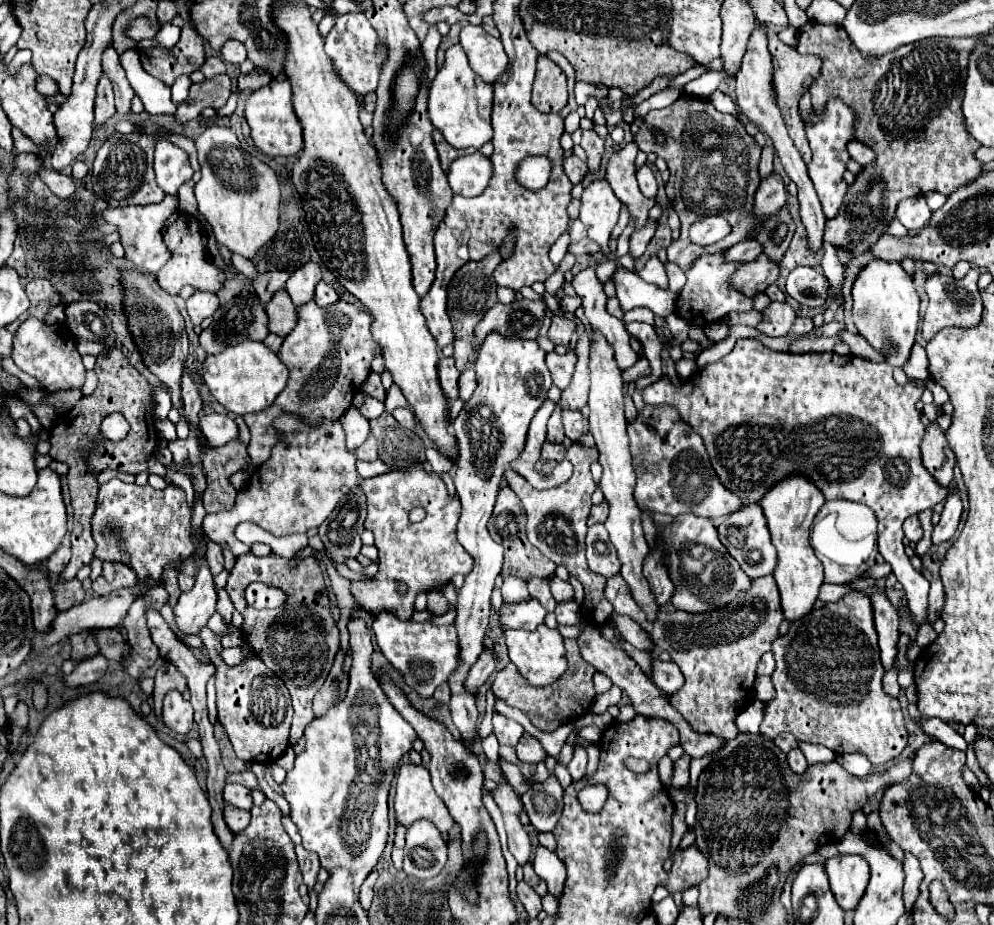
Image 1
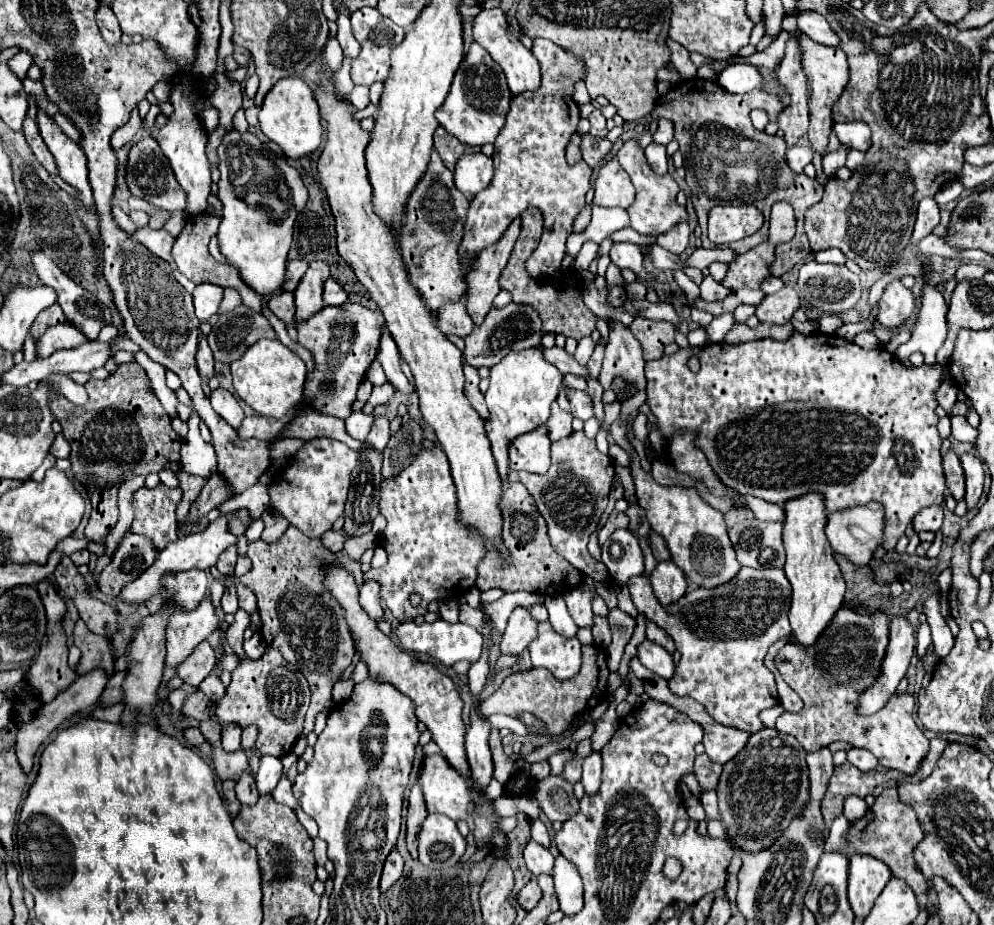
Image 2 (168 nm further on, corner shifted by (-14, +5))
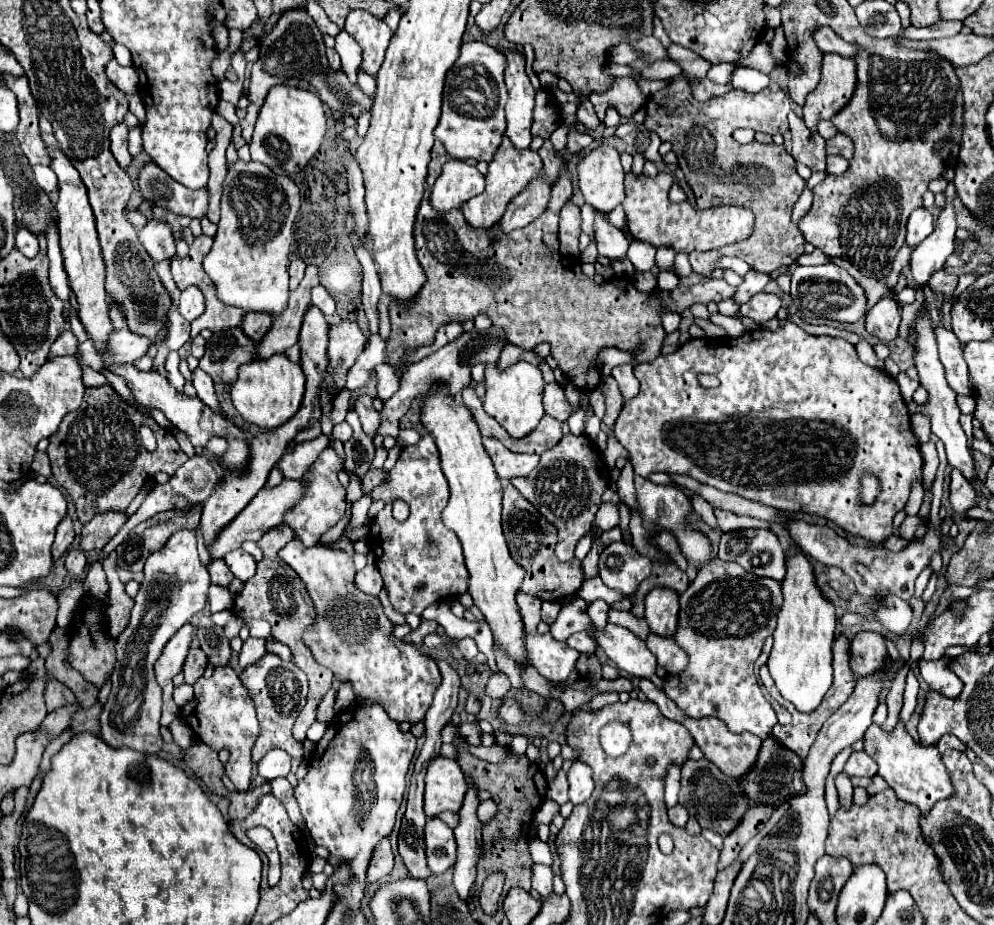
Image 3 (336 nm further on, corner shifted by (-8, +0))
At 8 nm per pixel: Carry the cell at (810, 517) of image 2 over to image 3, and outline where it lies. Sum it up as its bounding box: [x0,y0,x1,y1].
[769,545,835,711]

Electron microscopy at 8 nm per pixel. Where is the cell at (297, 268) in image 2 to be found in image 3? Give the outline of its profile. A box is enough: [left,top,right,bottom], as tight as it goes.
[289,261,305,291]

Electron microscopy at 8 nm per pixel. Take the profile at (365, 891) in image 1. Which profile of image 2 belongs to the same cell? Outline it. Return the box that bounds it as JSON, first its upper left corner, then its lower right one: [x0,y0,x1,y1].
[381,850,403,892]

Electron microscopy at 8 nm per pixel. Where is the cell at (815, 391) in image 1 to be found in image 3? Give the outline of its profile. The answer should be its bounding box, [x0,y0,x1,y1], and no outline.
[615,323,923,547]

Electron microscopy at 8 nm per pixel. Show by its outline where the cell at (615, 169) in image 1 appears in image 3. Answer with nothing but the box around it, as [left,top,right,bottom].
[621,171,755,253]

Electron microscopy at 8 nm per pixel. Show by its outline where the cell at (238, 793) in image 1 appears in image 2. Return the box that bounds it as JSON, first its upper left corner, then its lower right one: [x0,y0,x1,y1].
[257,756,283,794]

